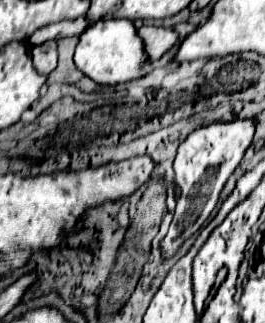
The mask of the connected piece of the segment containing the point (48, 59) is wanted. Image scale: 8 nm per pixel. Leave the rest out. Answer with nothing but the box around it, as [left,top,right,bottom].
[31,40,57,76]

